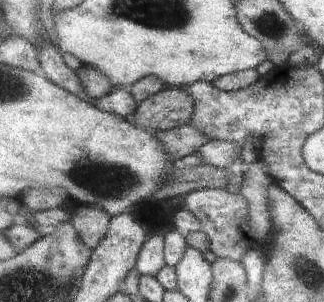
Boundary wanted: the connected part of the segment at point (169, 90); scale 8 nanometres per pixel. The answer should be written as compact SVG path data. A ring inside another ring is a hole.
M167 86L138 106L133 120L153 131L178 129L193 122L196 100L186 87Z

